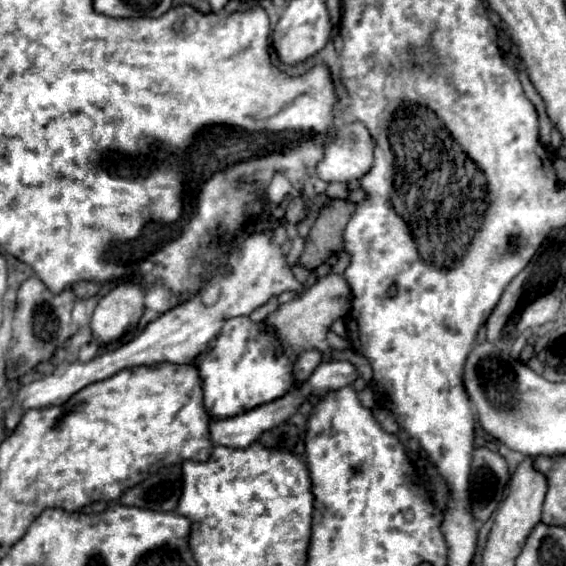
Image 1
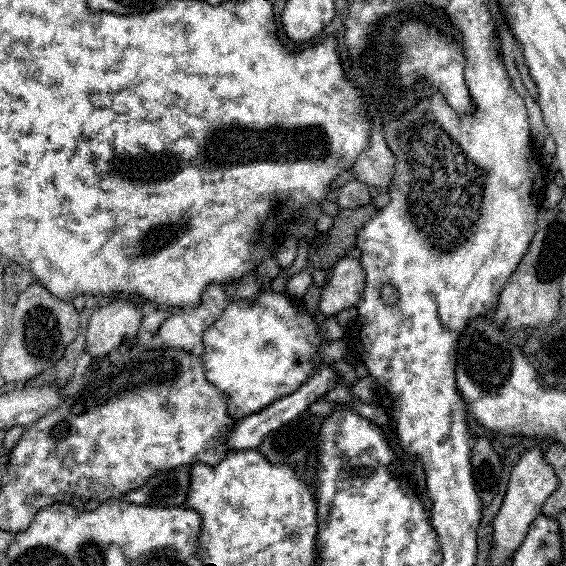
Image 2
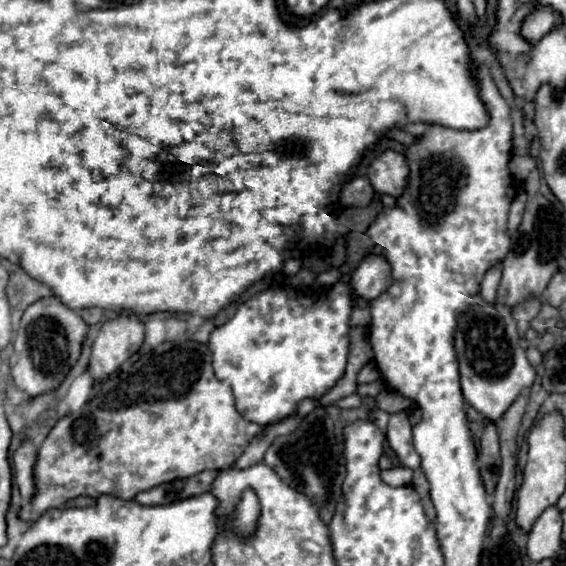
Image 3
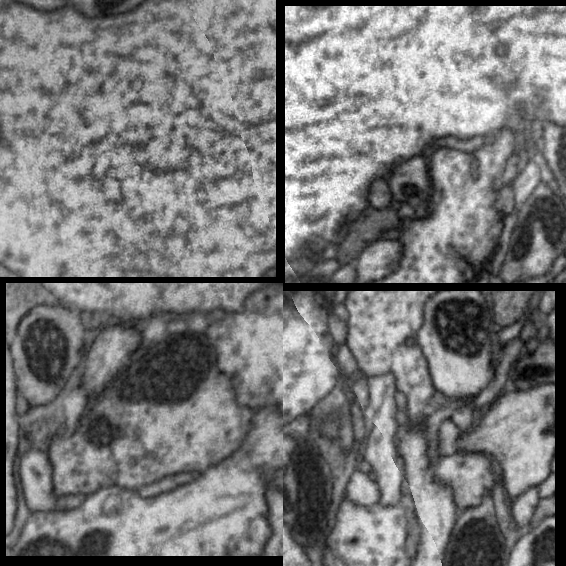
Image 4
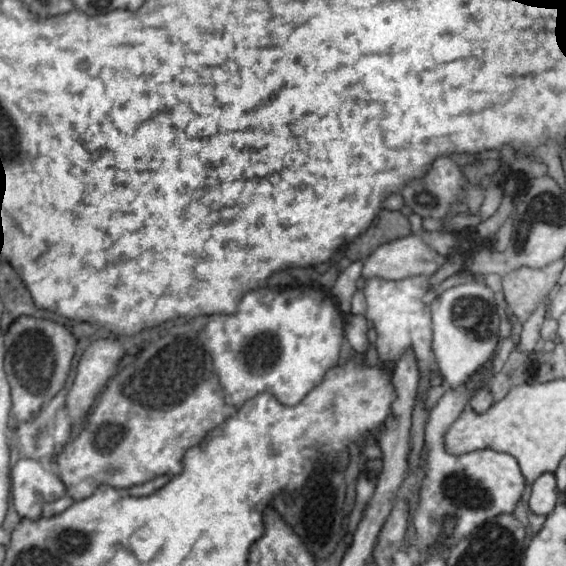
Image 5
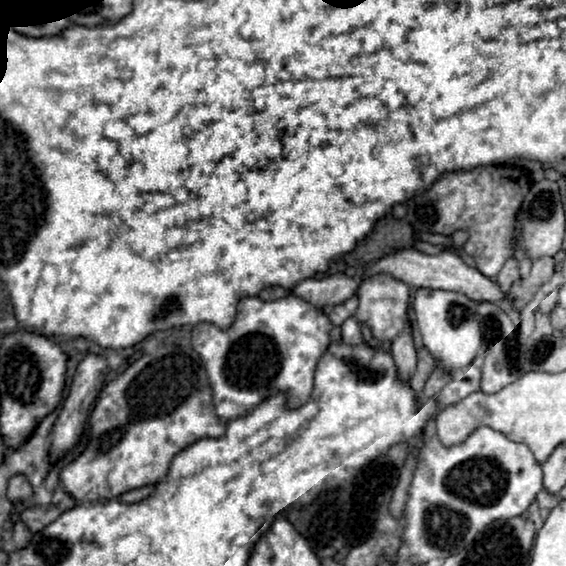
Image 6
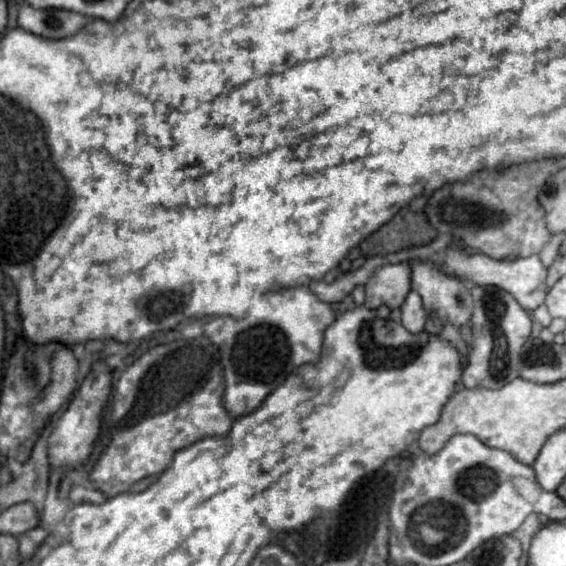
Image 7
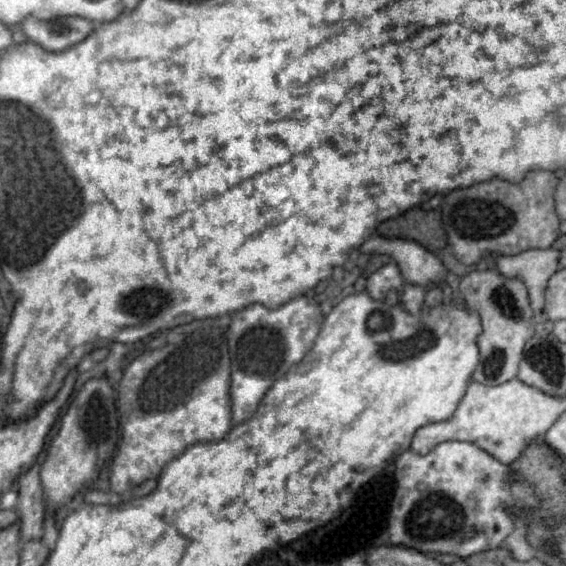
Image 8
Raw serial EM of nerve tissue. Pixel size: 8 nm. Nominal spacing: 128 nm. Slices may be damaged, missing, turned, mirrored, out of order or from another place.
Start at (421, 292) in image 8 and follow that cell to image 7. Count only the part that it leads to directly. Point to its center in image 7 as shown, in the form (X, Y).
(413, 315)

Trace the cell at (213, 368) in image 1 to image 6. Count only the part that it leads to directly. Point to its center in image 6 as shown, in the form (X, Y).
(273, 347)

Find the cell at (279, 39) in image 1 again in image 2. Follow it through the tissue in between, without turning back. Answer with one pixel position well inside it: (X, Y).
(311, 8)

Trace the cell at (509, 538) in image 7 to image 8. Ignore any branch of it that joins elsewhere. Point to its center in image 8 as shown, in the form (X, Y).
(495, 565)

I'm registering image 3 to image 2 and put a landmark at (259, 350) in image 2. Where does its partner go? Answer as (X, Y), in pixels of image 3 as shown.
(268, 353)

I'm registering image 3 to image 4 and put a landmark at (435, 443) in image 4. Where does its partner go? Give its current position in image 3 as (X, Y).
(460, 447)

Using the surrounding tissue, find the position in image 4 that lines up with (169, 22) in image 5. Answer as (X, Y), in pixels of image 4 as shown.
(165, 25)

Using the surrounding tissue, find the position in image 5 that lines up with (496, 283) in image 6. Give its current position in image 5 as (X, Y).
(505, 275)

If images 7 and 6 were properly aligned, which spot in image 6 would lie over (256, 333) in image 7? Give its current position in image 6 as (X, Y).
(247, 341)

